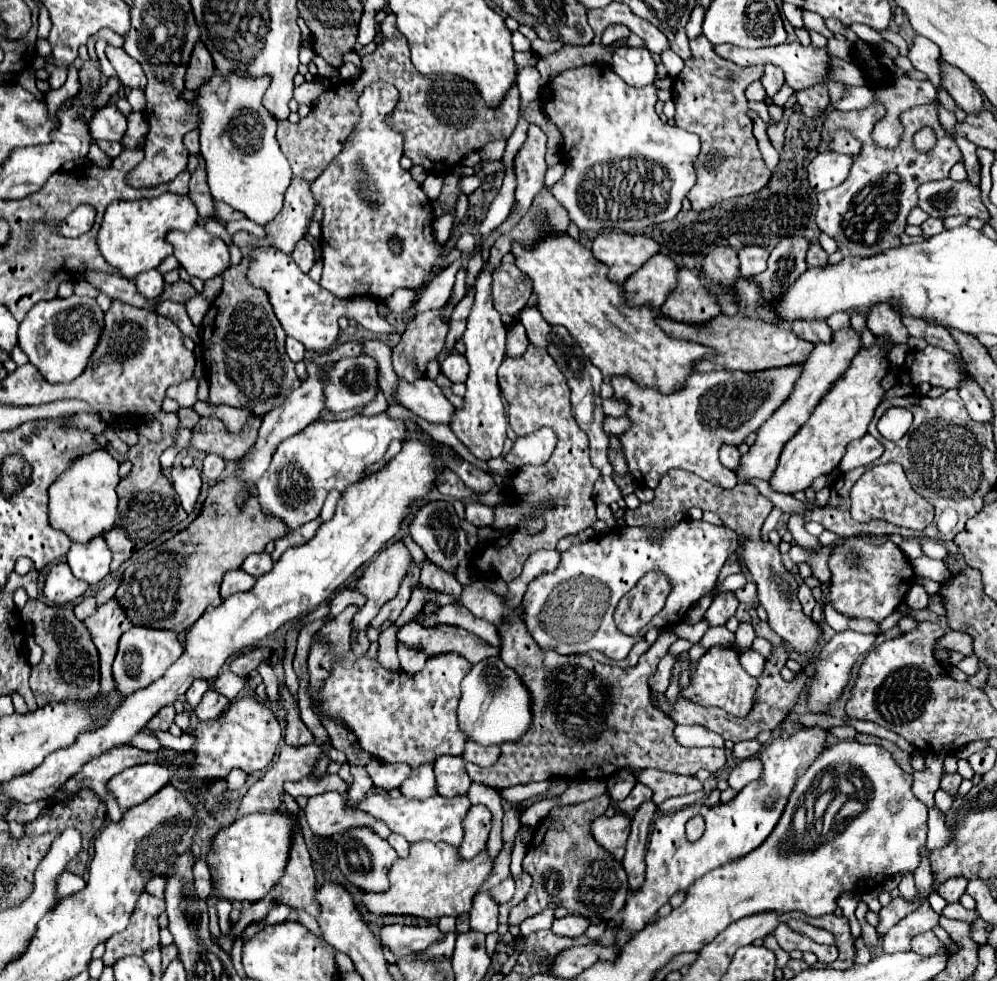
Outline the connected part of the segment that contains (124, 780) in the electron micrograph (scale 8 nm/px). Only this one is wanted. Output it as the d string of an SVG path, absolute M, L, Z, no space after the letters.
M140 764L126 768L116 774L108 788L120 804L120 810L126 812L132 806L144 804L150 796L160 792L160 788L174 784L176 776L166 768L166 764Z

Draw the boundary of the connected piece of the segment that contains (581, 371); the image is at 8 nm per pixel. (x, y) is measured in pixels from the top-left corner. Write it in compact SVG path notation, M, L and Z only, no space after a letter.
M552 326L552 336L548 336L548 354L552 356L552 360L558 364L558 368L564 372L570 392L572 392L572 414L578 422L578 426L588 434L590 438L590 460L592 466L600 470L600 474L608 476L608 472L612 472L612 466L608 462L608 436L602 430L602 398L600 398L600 384L602 384L602 372L584 356L582 348L576 344L576 340L572 340L570 332L566 328L560 326Z

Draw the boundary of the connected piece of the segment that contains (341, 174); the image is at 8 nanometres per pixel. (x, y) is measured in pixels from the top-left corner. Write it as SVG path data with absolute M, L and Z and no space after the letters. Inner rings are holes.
M377 81L364 88L362 94L358 100L358 106L361 110L361 118L356 124L356 128L352 130L352 134L348 136L342 152L332 160L332 164L320 174L320 178L312 184L312 194L316 198L316 202L324 208L324 218L322 218L322 238L320 238L320 246L322 246L322 262L324 262L324 272L322 272L322 280L320 280L320 286L328 292L332 292L334 296L338 298L356 298L356 296L368 296L368 298L374 298L374 300L384 300L388 296L392 296L394 290L398 288L414 288L414 290L422 290L426 286L428 280L432 280L434 272L436 272L436 262L440 260L442 256L442 246L434 244L432 240L432 206L428 204L428 198L426 194L422 192L422 186L410 176L410 172L402 170L400 168L400 158L402 158L402 136L400 132L396 132L394 128L390 128L385 122L386 116L392 113L397 102L399 100L399 92L392 84ZM388 236L400 236L402 238L402 252L396 256L390 252L390 246L388 246Z

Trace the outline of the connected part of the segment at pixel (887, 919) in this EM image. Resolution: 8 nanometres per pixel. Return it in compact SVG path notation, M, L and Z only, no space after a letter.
M896 896L886 908L882 908L878 912L878 916L880 916L880 922L876 926L878 936L886 934L886 930L890 930L896 922L900 922L904 916L908 916L910 912L914 912L918 906L920 906L920 898L918 896L916 896L914 902L904 902L900 896Z

